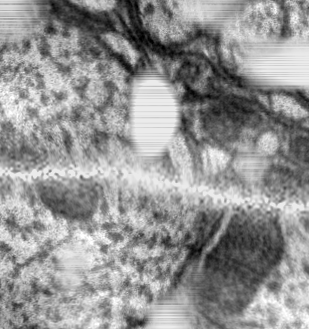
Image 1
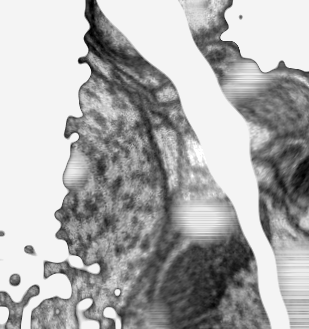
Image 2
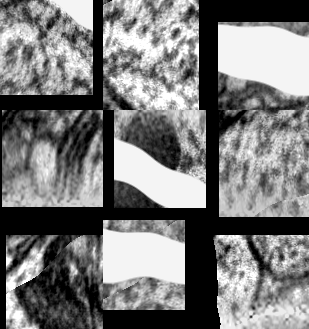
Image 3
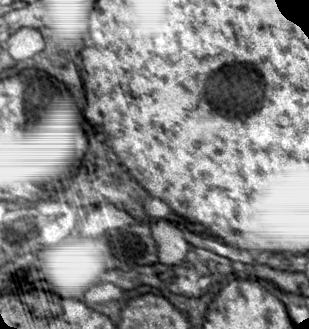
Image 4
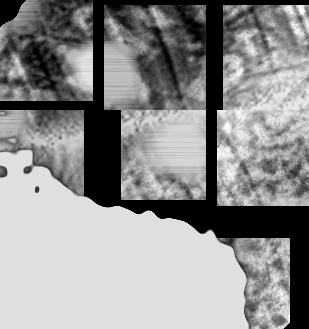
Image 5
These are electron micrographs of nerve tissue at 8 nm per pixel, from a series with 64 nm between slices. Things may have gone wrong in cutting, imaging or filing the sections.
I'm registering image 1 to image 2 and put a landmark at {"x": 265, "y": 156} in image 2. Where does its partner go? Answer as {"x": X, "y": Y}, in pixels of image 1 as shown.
{"x": 232, "y": 174}

